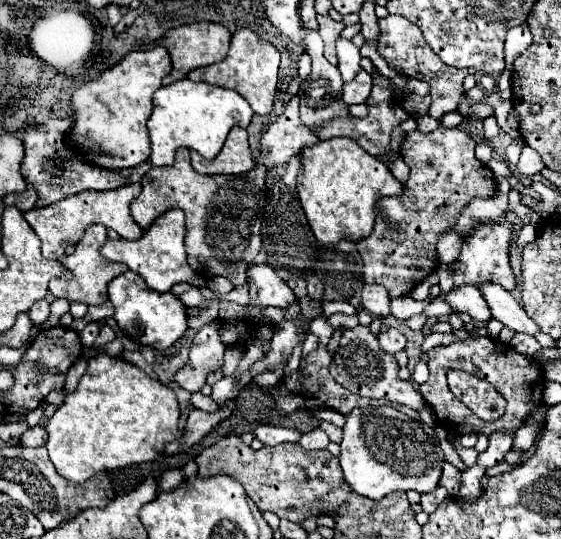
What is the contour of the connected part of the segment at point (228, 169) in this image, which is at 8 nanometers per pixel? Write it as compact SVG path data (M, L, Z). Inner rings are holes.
M242 127L230 129L222 151L212 161L192 151L192 167L196 173L202 173L202 175L220 175L220 173L238 175L238 173L250 171L254 165L256 161L248 147L248 133Z

